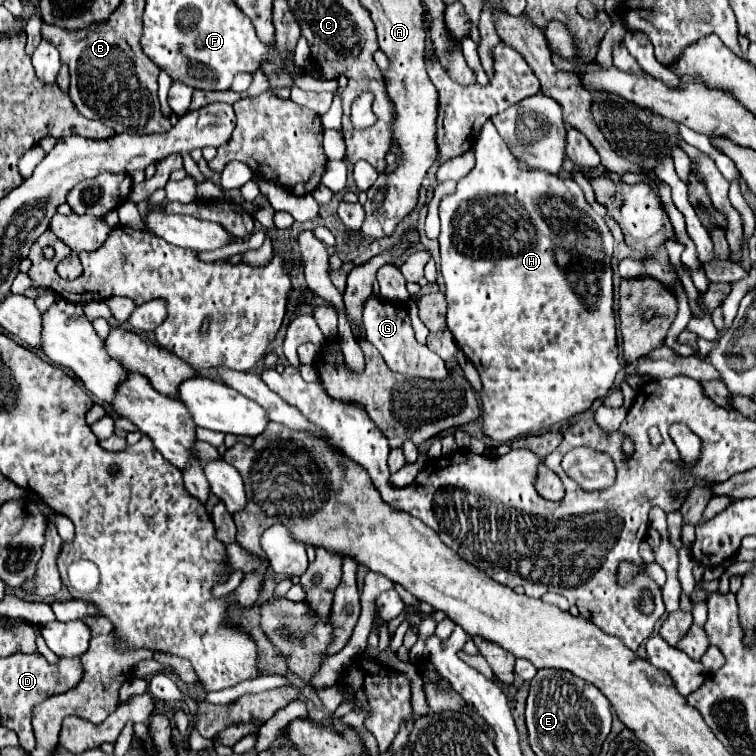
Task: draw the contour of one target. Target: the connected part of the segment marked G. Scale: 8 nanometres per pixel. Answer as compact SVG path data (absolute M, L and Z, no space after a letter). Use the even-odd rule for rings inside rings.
M370 297L362 309L362 319L364 319L364 333L366 333L366 341L370 341L380 355L384 357L386 365L392 371L398 371L402 375L414 375L414 377L424 377L424 379L444 379L448 375L448 369L444 365L444 361L432 353L426 345L420 345L414 339L414 329L410 325L410 317L408 311L404 307L398 307L390 301L384 299L376 299Z

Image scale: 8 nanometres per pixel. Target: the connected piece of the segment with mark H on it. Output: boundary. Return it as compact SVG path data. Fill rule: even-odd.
M486 123L482 127L480 139L476 139L474 145L476 153L476 167L458 181L456 191L452 195L446 195L440 205L438 205L438 217L442 223L442 231L438 237L440 243L440 271L446 283L446 303L448 303L448 313L446 313L446 323L448 329L460 347L460 351L472 361L476 371L480 373L482 379L482 389L480 389L480 403L482 403L482 413L480 413L480 429L486 437L506 443L516 437L524 435L538 435L544 433L546 427L552 427L560 421L568 421L578 413L584 413L590 409L590 405L596 399L602 399L608 395L616 373L622 369L618 361L618 339L616 339L616 319L614 319L614 293L612 293L612 247L614 247L614 237L606 225L606 221L594 213L594 209L588 205L584 199L582 189L560 175L550 175L544 171L526 171L518 167L516 157L510 155L508 145L500 139L496 127ZM560 255L564 255L566 265L560 263Z

